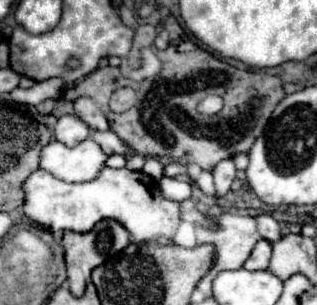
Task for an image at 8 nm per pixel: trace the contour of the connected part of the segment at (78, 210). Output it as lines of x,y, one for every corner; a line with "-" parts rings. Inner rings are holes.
104,166
98,178
80,184
68,184
54,178
46,170
34,170
22,184
24,202
20,210
36,224
48,230
72,230
88,232
98,220
112,218
128,228
132,242
172,242
174,232
180,222
178,202
166,200
160,194
158,184
142,174
126,168
108,168

